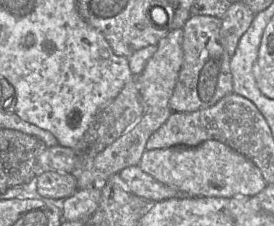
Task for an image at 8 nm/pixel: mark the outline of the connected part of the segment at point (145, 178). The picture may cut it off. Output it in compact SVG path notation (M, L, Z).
M138 166L126 167L118 174L131 193L148 202L186 196L177 189L157 181L147 173L143 172Z

